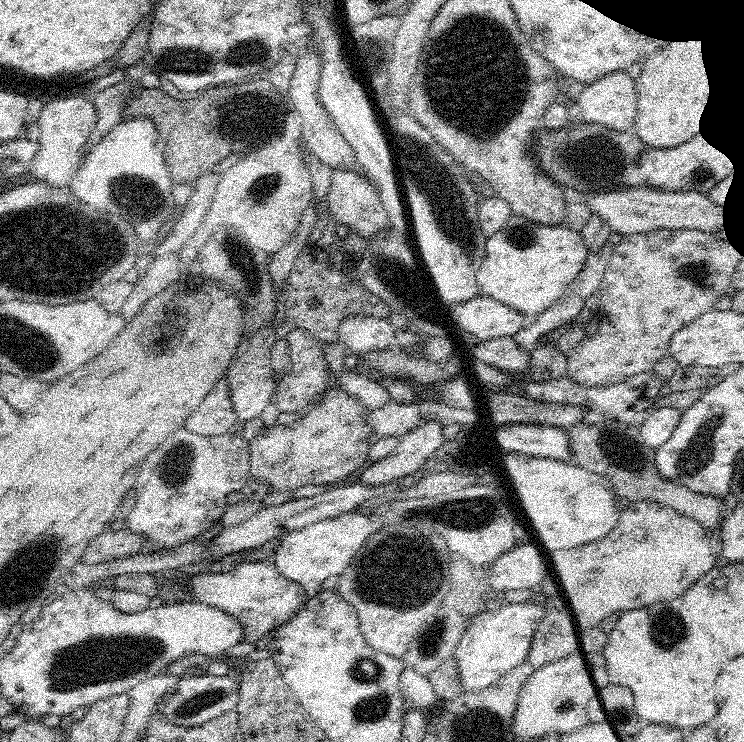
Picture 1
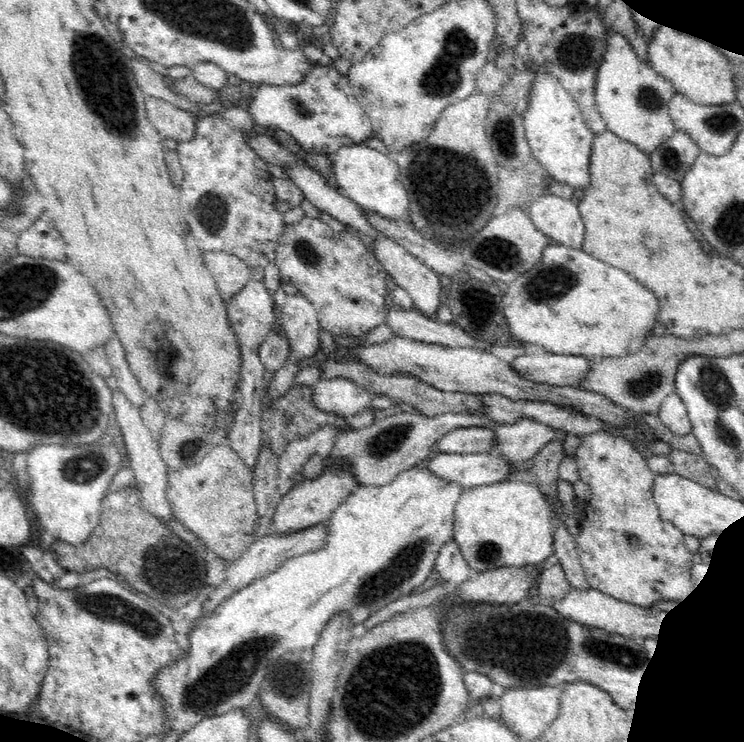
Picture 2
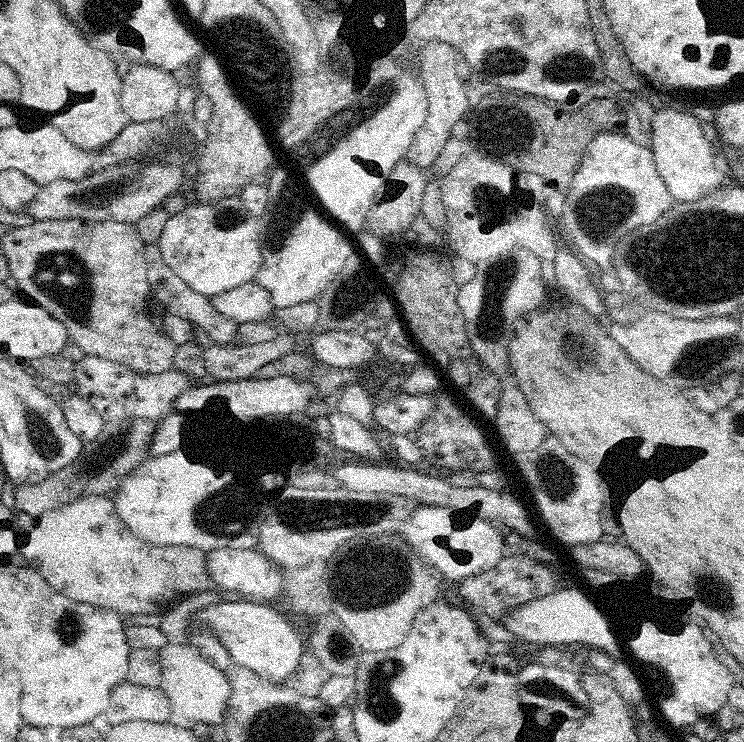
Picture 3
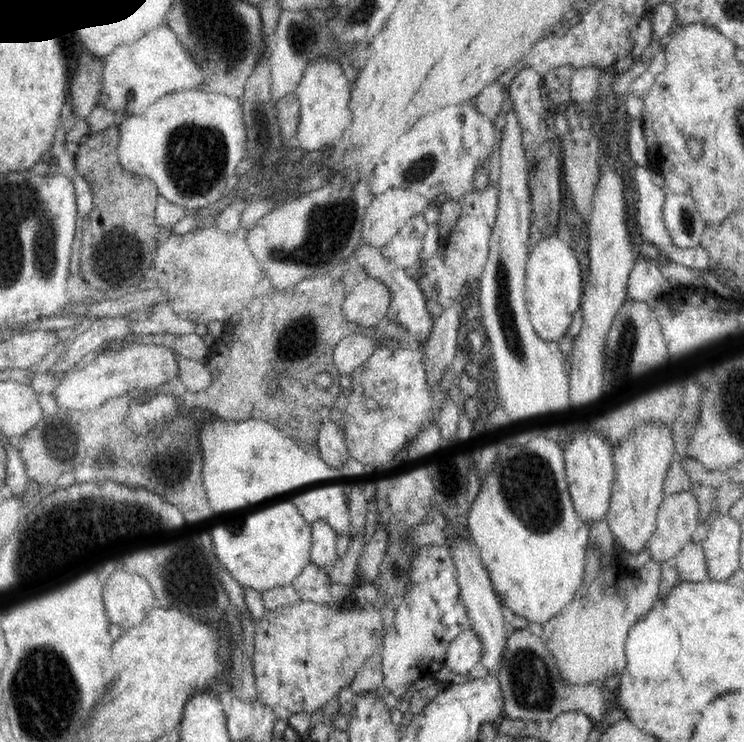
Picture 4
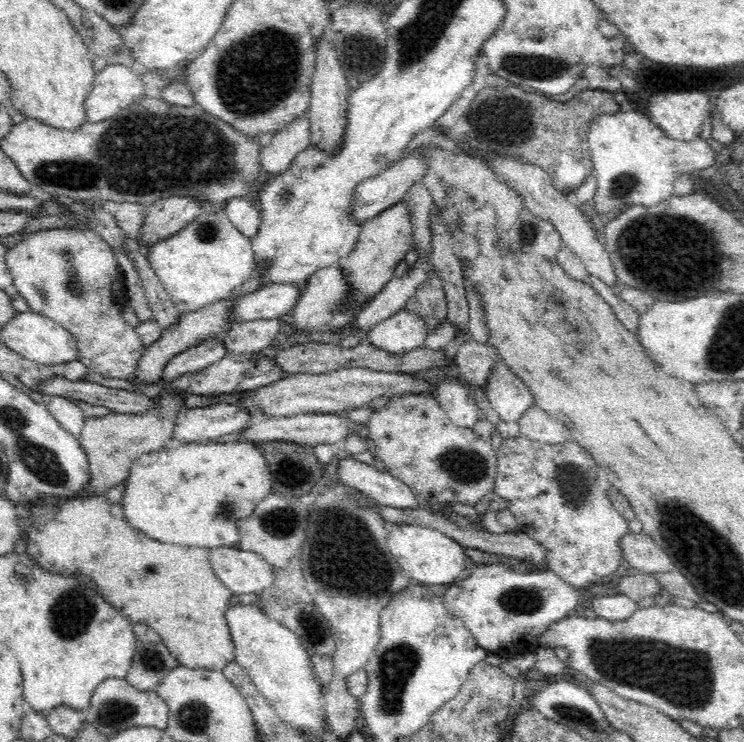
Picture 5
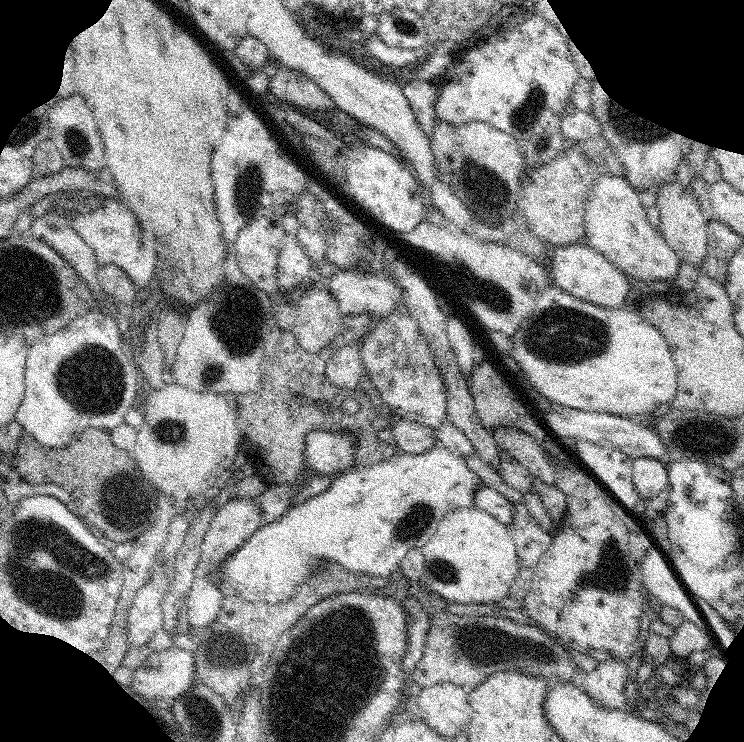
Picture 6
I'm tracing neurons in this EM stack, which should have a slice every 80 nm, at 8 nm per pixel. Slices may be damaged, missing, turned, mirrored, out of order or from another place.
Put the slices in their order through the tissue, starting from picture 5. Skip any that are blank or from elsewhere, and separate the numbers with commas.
5, 2, 1, 3, 6, 4

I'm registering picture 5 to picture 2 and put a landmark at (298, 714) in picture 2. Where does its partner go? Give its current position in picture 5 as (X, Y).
(340, 22)

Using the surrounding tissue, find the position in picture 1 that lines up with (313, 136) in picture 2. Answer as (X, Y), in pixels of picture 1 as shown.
(253, 575)

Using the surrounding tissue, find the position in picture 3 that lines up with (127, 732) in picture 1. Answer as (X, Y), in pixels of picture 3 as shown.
(638, 723)

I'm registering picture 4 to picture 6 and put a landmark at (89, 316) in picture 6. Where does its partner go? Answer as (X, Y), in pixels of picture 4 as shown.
(242, 117)

